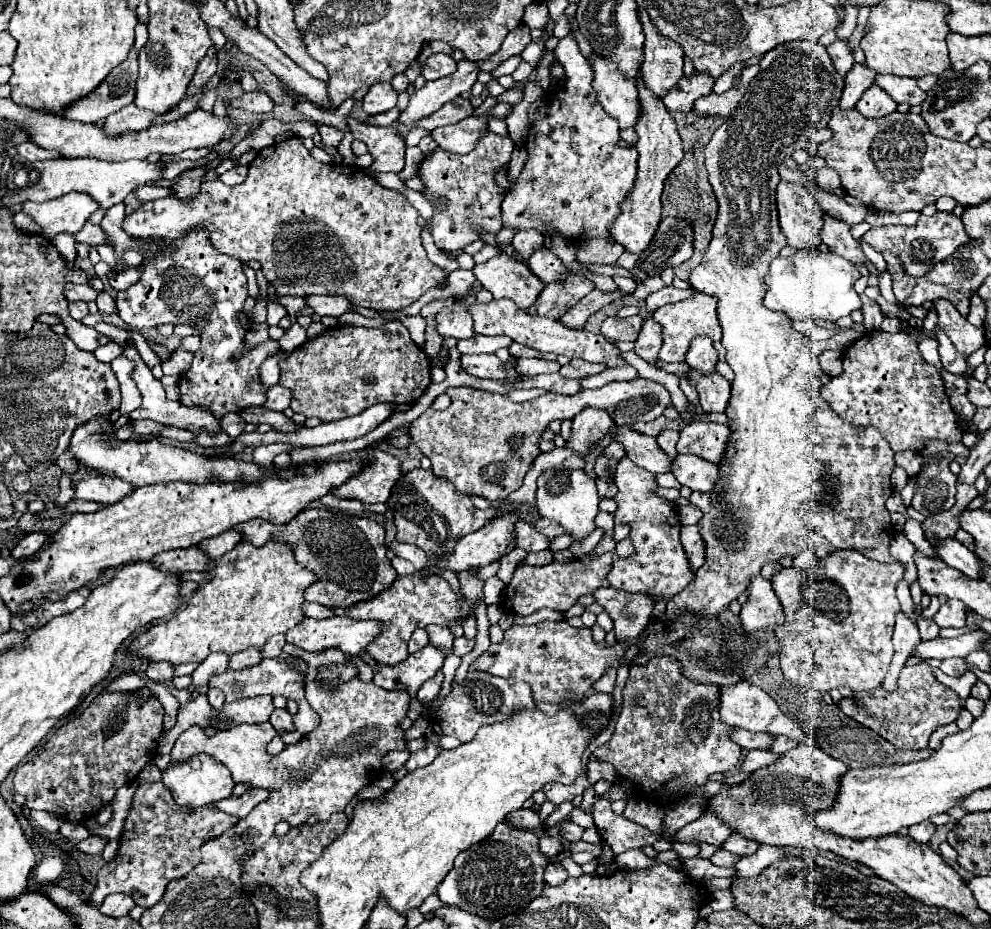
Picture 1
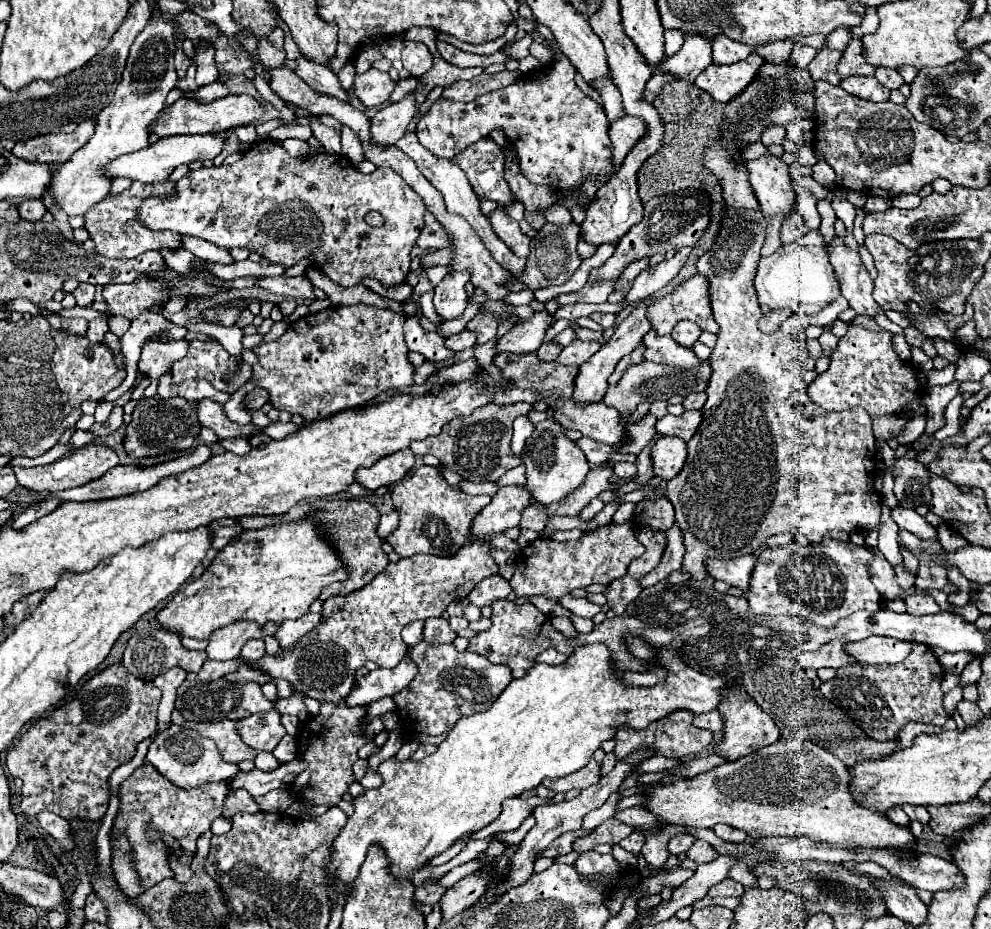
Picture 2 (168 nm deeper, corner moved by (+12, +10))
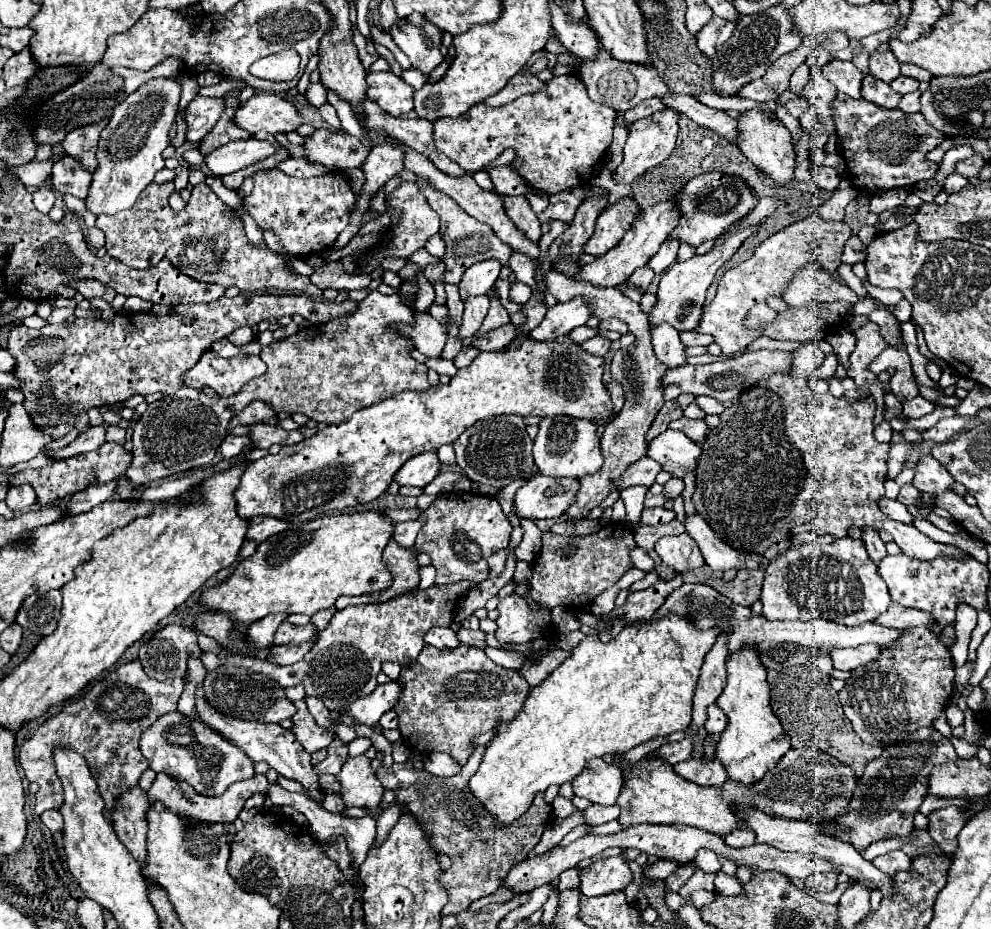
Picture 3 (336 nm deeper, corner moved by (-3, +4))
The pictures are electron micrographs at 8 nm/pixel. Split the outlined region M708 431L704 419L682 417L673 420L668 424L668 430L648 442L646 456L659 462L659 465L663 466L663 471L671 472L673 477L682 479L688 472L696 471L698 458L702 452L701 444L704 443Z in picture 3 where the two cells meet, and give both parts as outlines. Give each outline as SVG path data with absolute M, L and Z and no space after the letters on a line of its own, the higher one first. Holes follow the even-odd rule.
M678 418L668 424L668 429L679 430L691 438L693 442L702 444L706 439L709 429L704 419Z
M668 429L648 442L646 456L659 462L663 471L682 479L688 472L696 471L701 452L701 444L679 430Z

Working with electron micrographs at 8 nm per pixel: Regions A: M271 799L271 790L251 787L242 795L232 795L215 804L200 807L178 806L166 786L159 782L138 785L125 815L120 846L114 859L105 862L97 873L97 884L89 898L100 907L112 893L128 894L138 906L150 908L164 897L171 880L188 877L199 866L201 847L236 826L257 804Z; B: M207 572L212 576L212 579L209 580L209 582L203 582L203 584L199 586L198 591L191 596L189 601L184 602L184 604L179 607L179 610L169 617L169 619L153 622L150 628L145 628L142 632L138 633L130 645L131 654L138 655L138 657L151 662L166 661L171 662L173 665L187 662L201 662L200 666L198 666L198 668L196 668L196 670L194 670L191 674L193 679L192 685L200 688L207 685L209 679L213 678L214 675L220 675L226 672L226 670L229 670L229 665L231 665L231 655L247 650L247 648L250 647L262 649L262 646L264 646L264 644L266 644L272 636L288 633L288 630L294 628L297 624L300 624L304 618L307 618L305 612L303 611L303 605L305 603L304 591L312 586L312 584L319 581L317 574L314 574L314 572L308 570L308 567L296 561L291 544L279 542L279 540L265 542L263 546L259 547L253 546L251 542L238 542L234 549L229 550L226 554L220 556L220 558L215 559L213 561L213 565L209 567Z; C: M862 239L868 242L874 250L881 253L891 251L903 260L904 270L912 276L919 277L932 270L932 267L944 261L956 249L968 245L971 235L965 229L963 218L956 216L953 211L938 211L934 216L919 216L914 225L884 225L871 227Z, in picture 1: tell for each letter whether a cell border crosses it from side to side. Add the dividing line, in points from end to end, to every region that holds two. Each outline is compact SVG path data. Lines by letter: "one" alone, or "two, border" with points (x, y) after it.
A: two, border (214, 805), (224, 812), (240, 818)
B: two, border (231, 654), (223, 651), (214, 651), (200, 661)
C: one

